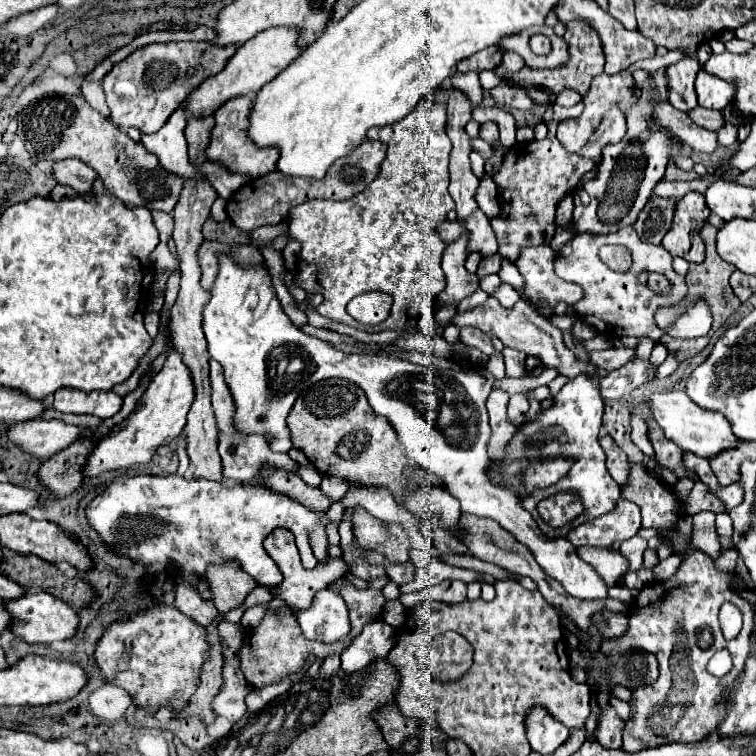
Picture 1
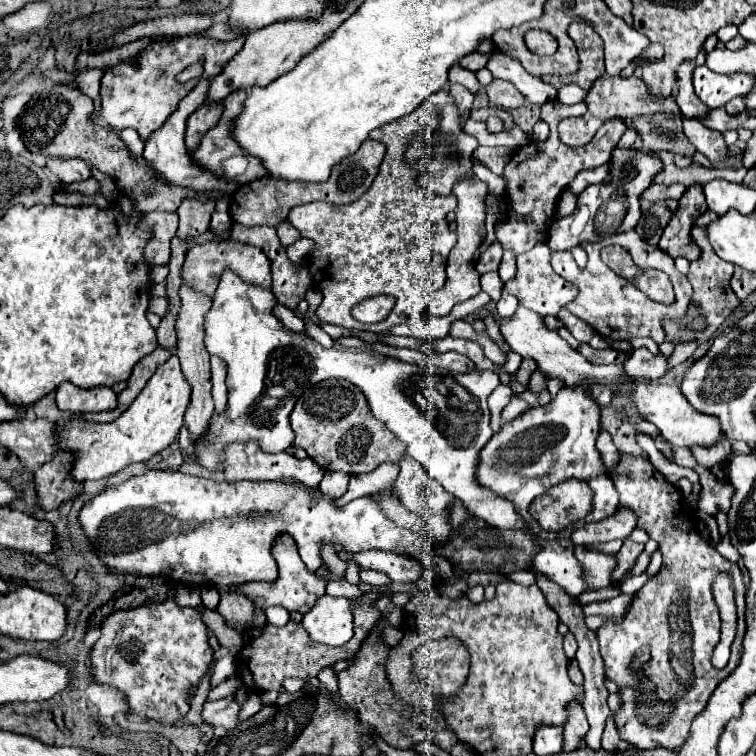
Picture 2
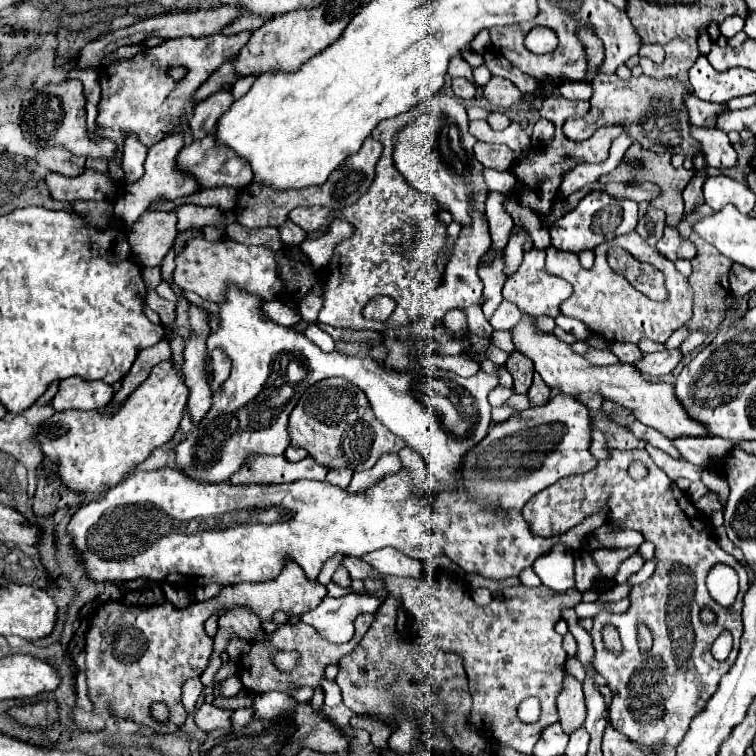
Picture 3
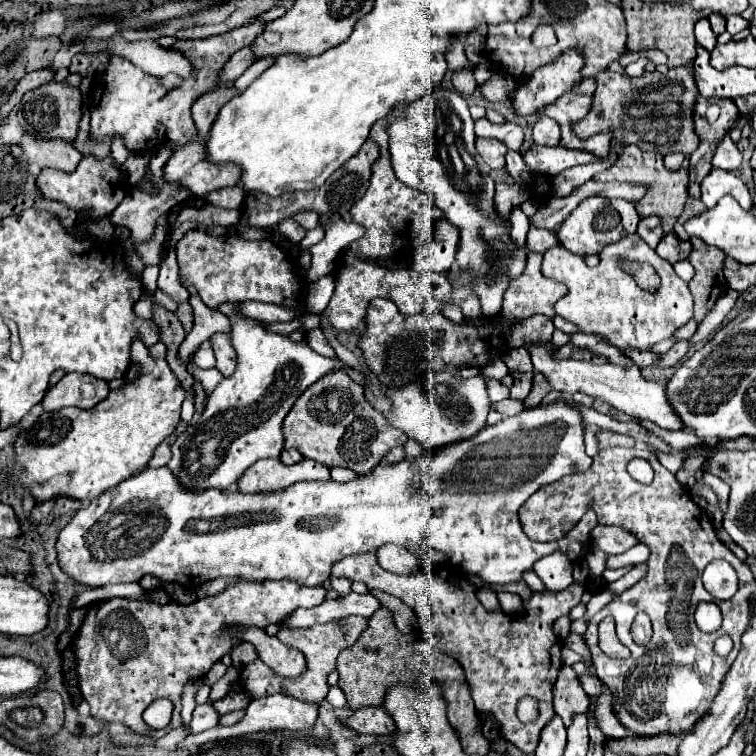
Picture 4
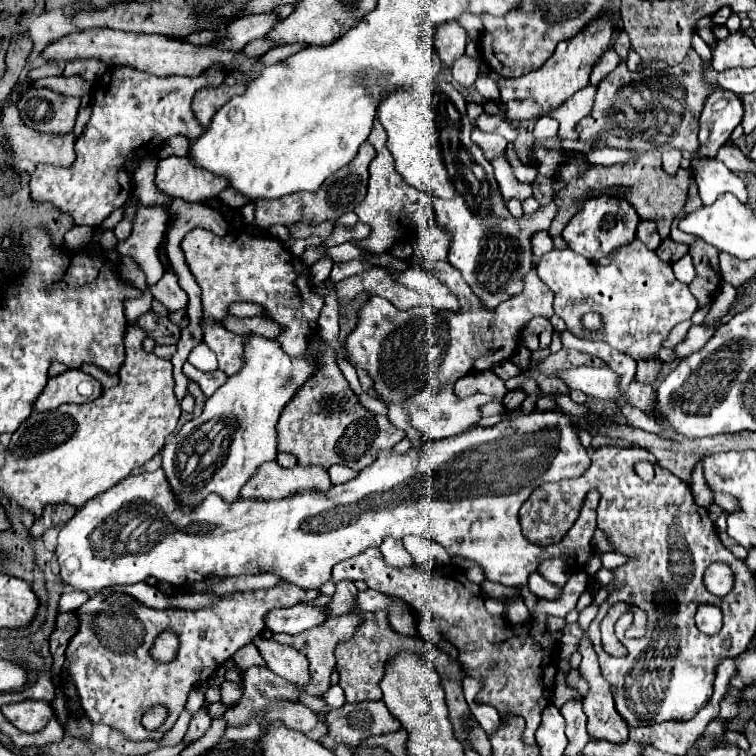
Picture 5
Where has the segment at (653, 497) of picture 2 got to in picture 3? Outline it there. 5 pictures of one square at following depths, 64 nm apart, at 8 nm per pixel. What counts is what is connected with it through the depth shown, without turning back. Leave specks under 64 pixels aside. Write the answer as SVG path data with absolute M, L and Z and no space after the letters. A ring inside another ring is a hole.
M644 448L640 450L640 462L648 468L648 476L642 480L634 480L628 474L630 462L634 460L636 456L630 450L612 450L610 458L602 460L592 472L562 478L538 492L524 506L524 518L534 534L548 538L564 534L586 516L608 506L608 522L634 528L642 532L648 542L656 544L656 572L646 582L632 588L628 596L630 608L622 614L598 614L590 634L596 648L594 666L598 674L608 680L608 688L614 694L610 724L646 750L674 748L682 742L692 718L702 712L706 700L716 692L720 678L732 668L738 656L742 636L742 598L750 584L746 568L716 544L702 514L694 508L688 496L668 480L666 472L654 464L650 454ZM716 564L732 566L740 578L740 590L730 610L714 602L706 588L706 576ZM704 608L710 608L716 614L716 622L706 624L700 620ZM608 624L620 634L622 652L618 654L604 646L602 628ZM640 624L648 626L654 638L654 646L646 654L638 650ZM724 628L732 632L734 648L726 662L718 662L710 654L710 648Z

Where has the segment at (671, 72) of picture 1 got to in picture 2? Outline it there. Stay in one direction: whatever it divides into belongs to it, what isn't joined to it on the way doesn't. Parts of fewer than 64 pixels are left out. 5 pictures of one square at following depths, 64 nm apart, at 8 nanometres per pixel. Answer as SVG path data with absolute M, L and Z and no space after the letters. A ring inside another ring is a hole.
M701 48L696 60L688 60L686 64L680 64L676 68L676 82L678 82L676 106L680 108L680 112L684 116L690 116L690 118L702 118L708 112L708 108L698 100L694 86L692 86L692 80L690 80L692 70L705 63L706 55L704 48Z

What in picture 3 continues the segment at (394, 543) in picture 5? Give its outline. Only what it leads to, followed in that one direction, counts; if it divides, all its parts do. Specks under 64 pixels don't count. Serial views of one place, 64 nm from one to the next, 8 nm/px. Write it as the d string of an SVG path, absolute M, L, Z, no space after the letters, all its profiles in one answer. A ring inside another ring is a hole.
M382 548L382 550L370 552L362 560L384 576L400 576L400 578L422 576L422 562L408 558L406 554L402 554L394 548Z

